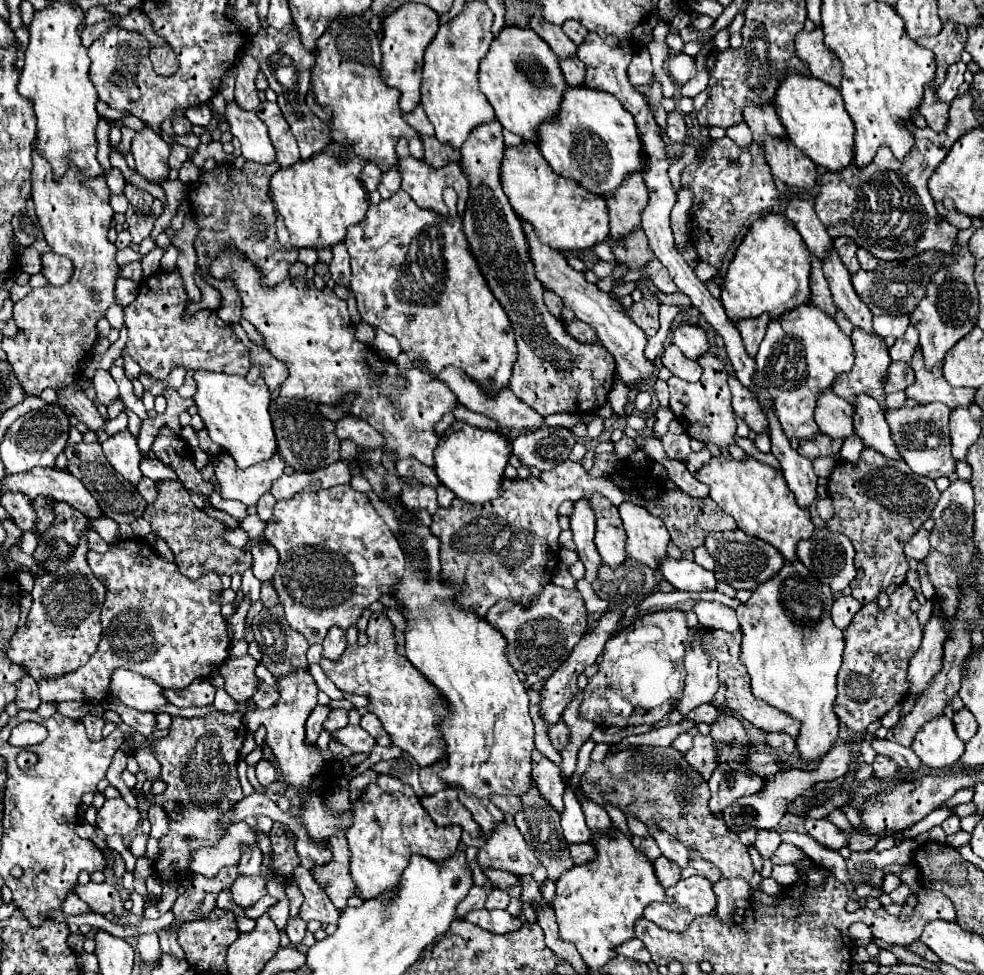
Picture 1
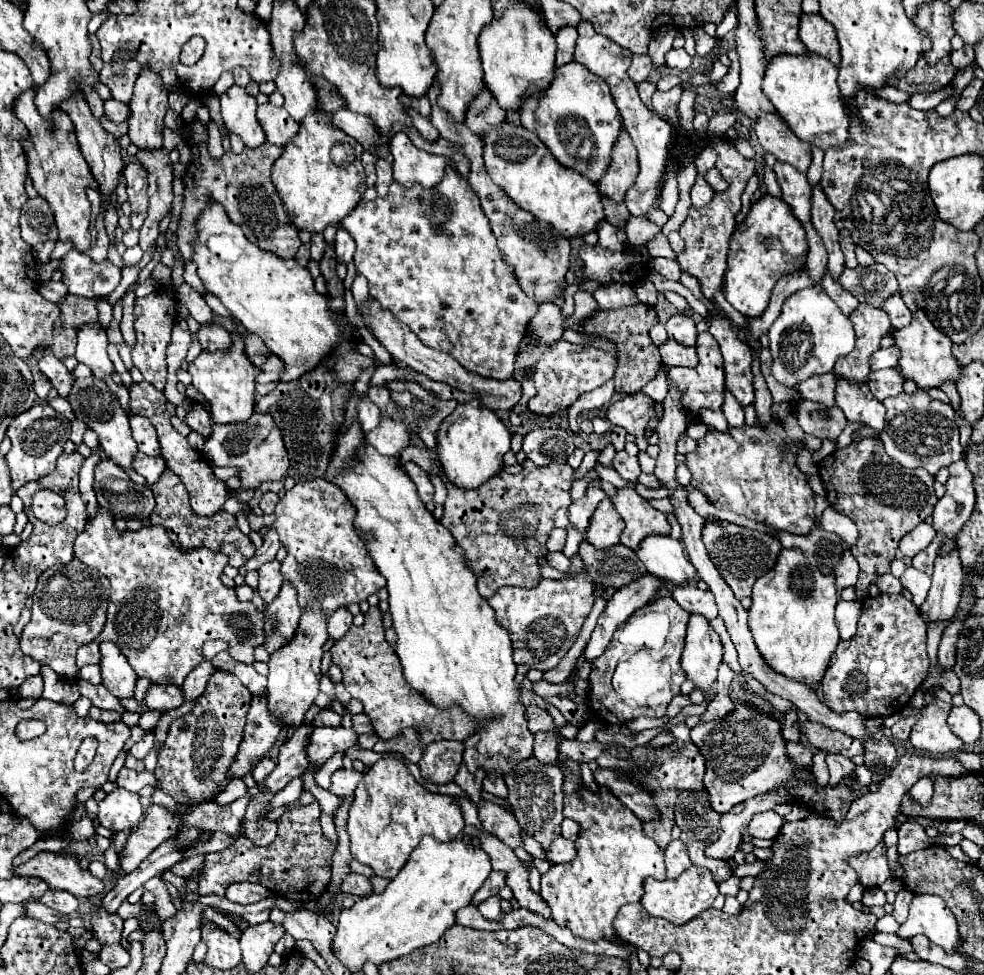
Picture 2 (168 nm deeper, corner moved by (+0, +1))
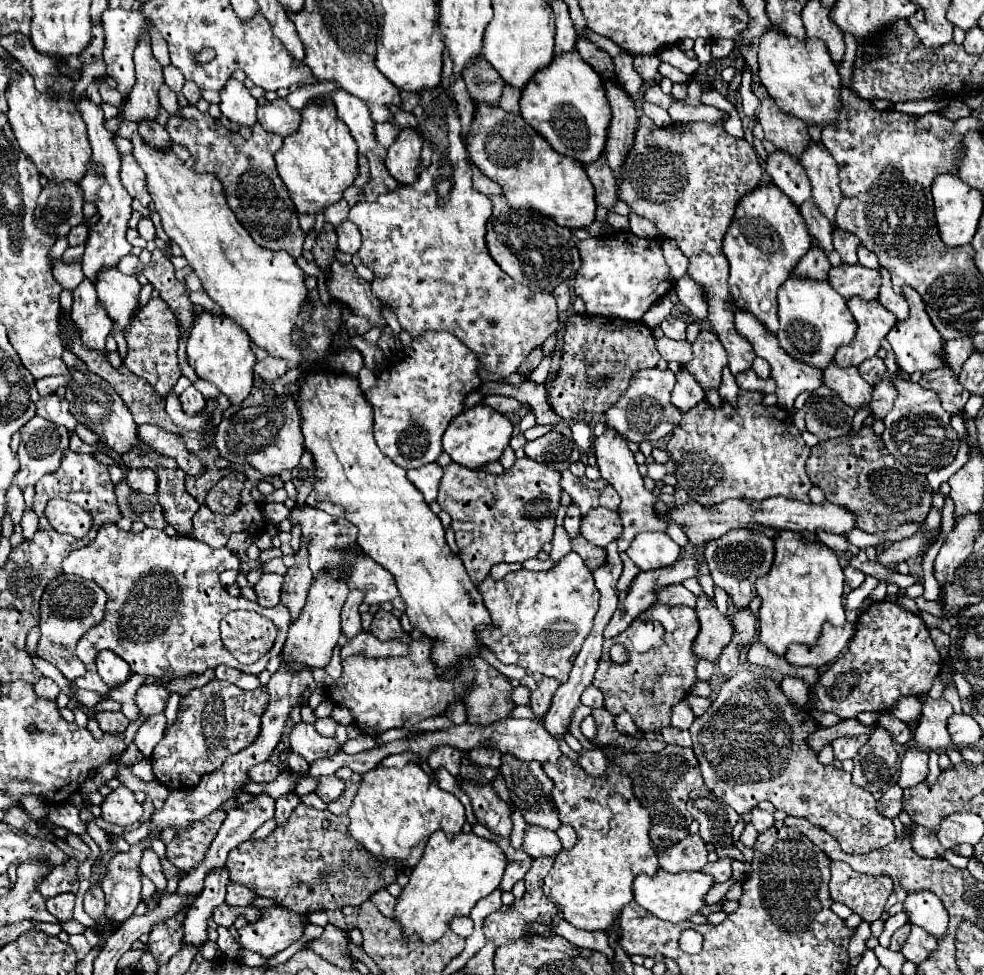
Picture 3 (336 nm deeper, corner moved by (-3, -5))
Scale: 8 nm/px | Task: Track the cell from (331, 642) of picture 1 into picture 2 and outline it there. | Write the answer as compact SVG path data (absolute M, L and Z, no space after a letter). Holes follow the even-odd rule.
M337 608L329 618L329 636L333 640L343 638L351 624L353 624L353 614L347 608Z

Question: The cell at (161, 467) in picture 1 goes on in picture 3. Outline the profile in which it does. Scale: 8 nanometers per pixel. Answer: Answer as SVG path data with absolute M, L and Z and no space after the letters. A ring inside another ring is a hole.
M138 468L138 470L130 470L126 474L128 486L138 492L146 492L146 494L156 494L156 480L158 480L158 476L150 468Z

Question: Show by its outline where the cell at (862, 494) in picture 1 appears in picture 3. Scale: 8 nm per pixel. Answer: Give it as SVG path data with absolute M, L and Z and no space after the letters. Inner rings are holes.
M866 426L850 440L836 438L816 444L810 452L806 470L812 484L824 490L828 502L844 504L848 512L856 512L856 528L864 532L888 532L908 522L922 524L932 510L934 490L926 476L914 474L898 464L884 448L882 438Z

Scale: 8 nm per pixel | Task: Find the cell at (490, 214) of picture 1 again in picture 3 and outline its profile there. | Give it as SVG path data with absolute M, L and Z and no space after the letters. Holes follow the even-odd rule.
M480 58L472 66L464 70L464 82L468 88L468 94L472 96L474 104L488 104L488 106L498 106L504 82L498 76L498 72L484 60Z

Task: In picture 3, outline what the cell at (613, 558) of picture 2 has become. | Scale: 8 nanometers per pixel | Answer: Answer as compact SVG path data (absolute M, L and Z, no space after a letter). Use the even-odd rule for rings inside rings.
M576 536L572 540L572 550L582 556L584 564L590 572L600 568L600 564L604 564L604 560L608 560L608 556L604 556L604 548L590 544L588 540L584 540L584 536Z

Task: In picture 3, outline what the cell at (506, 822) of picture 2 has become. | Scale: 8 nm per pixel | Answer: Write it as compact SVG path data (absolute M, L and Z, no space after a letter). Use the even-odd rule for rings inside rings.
M468 780L462 782L462 790L470 796L474 816L480 824L484 824L490 832L508 838L512 832L510 808L508 804L494 792L492 786L472 786Z

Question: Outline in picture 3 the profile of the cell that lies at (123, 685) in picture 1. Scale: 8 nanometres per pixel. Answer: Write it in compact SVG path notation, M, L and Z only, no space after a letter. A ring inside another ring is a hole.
M108 650L98 654L96 668L98 668L98 674L106 682L108 688L118 688L130 678L128 662L124 662L120 656L116 656L114 652L108 652Z

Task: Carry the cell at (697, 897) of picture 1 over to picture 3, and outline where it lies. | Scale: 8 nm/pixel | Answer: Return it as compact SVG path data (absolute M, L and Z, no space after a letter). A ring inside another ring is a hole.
M658 870L658 874L646 876L640 874L634 880L634 900L646 908L648 912L652 912L654 916L658 916L660 920L666 922L684 922L690 916L698 914L702 908L706 908L706 894L710 892L714 880L712 876L704 874L704 872L680 872L680 874L668 874L666 870Z

